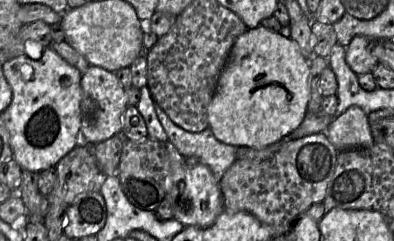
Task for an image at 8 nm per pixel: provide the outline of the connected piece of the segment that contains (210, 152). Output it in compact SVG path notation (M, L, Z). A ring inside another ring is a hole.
M156 106L156 114L168 141L183 157L196 158L208 166L217 182L238 159L239 148L220 142L209 128L202 132L189 132L172 122L158 106Z

